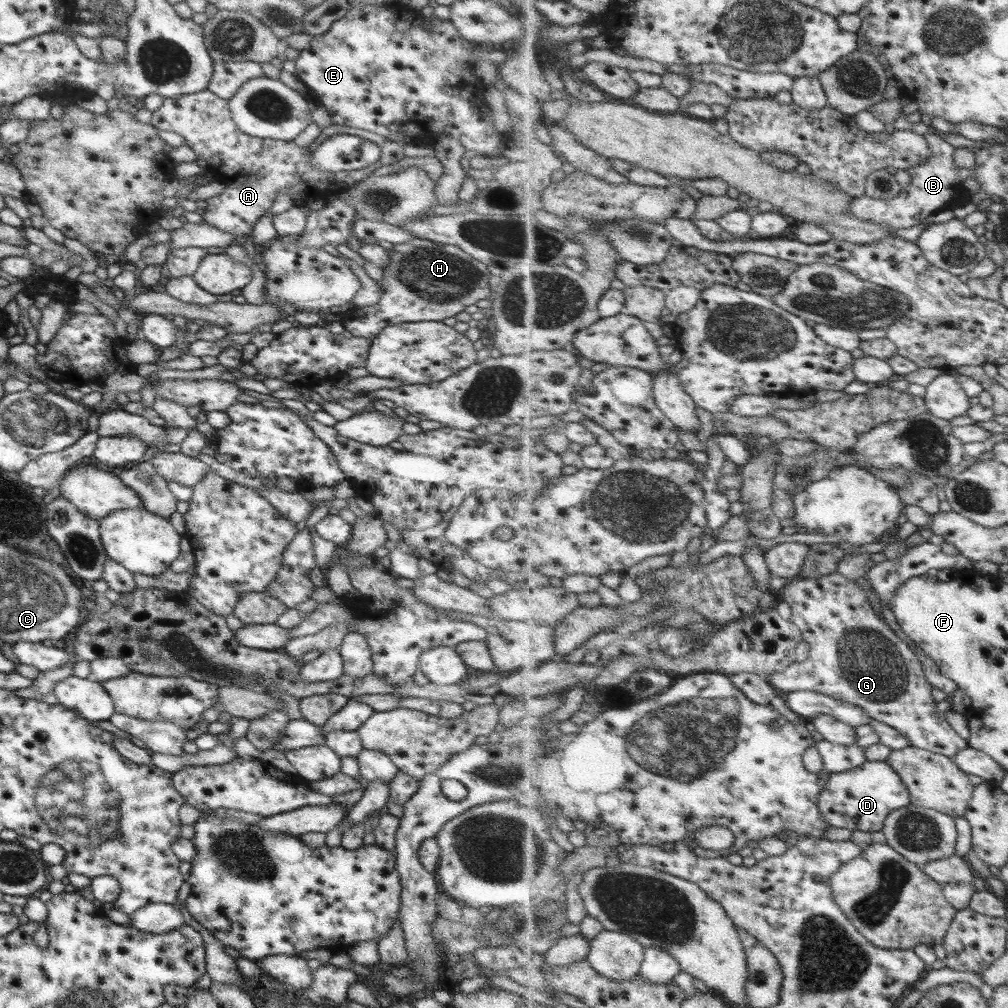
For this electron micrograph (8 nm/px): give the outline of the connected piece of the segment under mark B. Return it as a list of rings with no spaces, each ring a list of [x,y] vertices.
[[[932,132],[926,134],[926,139],[931,145],[932,155],[925,164],[907,170],[911,182],[902,188],[901,193],[891,199],[879,199],[867,195],[855,197],[850,204],[850,213],[853,216],[890,228],[911,228],[925,222],[932,212],[951,210],[968,201],[971,194],[963,188],[963,182],[959,182],[960,168],[954,159],[955,146]]]

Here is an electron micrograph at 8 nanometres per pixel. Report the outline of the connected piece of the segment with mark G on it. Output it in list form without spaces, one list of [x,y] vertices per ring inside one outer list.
[[[839,572],[821,577],[794,579],[790,583],[787,582],[784,587],[783,600],[791,608],[790,620],[801,629],[804,640],[810,645],[810,656],[806,662],[800,662],[799,665],[788,667],[782,672],[776,671],[773,675],[765,677],[781,694],[814,690],[837,700],[850,702],[865,709],[872,719],[899,730],[913,746],[950,758],[970,747],[969,740],[961,738],[938,711],[938,704],[933,695],[934,685],[926,678],[918,654],[889,628],[877,611],[873,610],[865,590],[861,590],[859,584]]]

